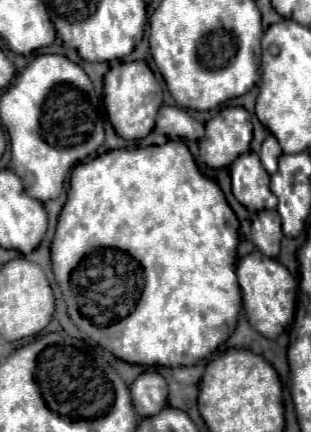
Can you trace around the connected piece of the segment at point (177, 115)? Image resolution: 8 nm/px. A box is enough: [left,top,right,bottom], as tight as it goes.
[156,106,204,140]

